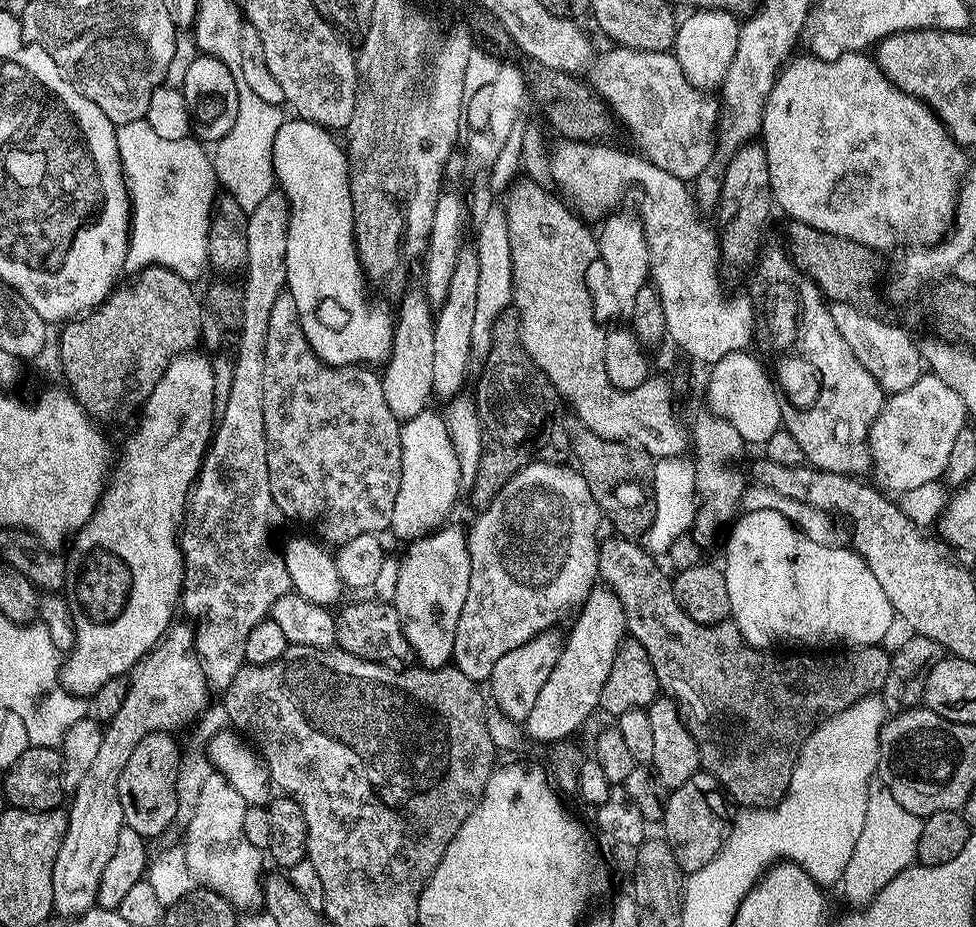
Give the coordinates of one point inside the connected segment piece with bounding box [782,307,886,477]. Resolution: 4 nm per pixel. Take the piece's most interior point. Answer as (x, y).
(833, 433)

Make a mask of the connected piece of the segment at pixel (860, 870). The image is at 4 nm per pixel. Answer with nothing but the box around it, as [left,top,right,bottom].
[842,783,922,906]

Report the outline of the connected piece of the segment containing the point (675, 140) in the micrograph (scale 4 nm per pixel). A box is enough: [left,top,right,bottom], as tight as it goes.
[591,46,722,182]

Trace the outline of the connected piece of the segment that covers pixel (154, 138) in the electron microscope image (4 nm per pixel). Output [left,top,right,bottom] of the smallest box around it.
[116,118,218,281]

